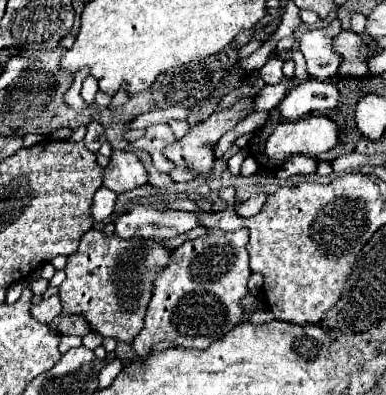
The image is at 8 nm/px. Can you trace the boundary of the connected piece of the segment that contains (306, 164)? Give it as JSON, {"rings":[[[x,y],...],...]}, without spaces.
{"rings":[[[291,157],[287,161],[287,171],[285,175],[277,175],[279,179],[287,179],[291,175],[313,175],[317,171],[317,161],[311,157]]]}

